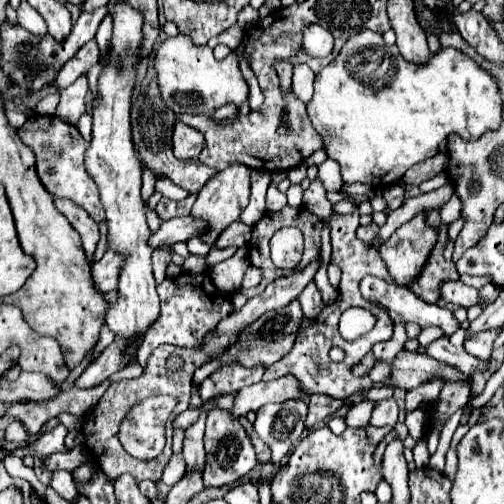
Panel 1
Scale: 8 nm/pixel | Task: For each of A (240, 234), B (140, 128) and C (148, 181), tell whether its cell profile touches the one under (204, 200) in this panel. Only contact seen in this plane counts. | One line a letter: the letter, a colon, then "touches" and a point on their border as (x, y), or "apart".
A: touches (223, 230)
B: touches (205, 183)
C: apart

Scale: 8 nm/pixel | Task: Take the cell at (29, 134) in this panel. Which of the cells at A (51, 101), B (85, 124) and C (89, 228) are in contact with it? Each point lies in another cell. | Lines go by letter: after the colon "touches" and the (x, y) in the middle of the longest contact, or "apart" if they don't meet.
A: touches (44, 114)
B: touches (81, 133)
C: touches (80, 207)

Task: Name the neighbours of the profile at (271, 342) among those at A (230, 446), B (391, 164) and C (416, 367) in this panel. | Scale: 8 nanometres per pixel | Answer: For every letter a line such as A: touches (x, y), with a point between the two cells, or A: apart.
A: apart
B: apart
C: apart

